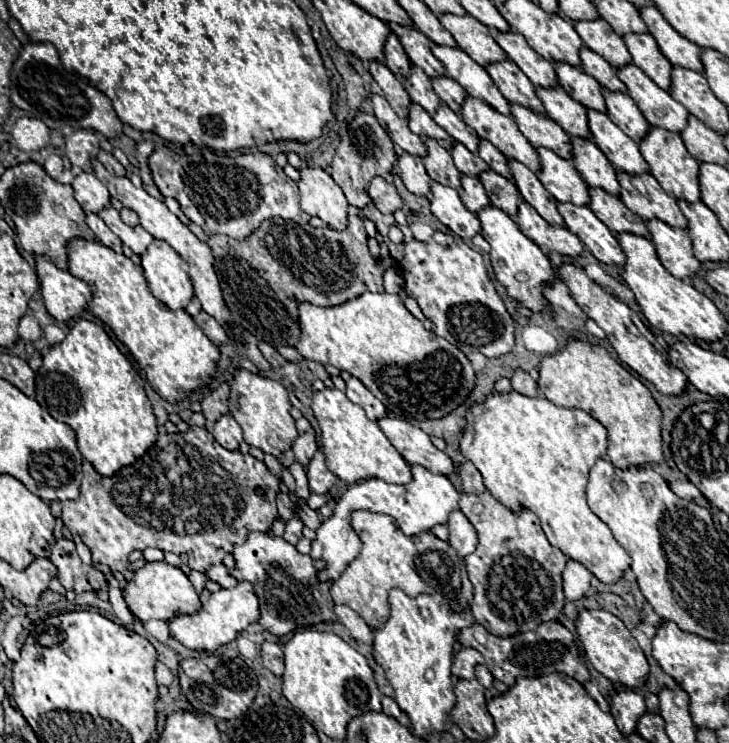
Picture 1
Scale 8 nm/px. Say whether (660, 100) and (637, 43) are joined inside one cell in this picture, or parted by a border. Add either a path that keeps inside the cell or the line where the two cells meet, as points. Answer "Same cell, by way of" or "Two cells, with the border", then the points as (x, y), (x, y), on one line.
Two cells, with the border (632, 63), (643, 70), (659, 88), (670, 91)

